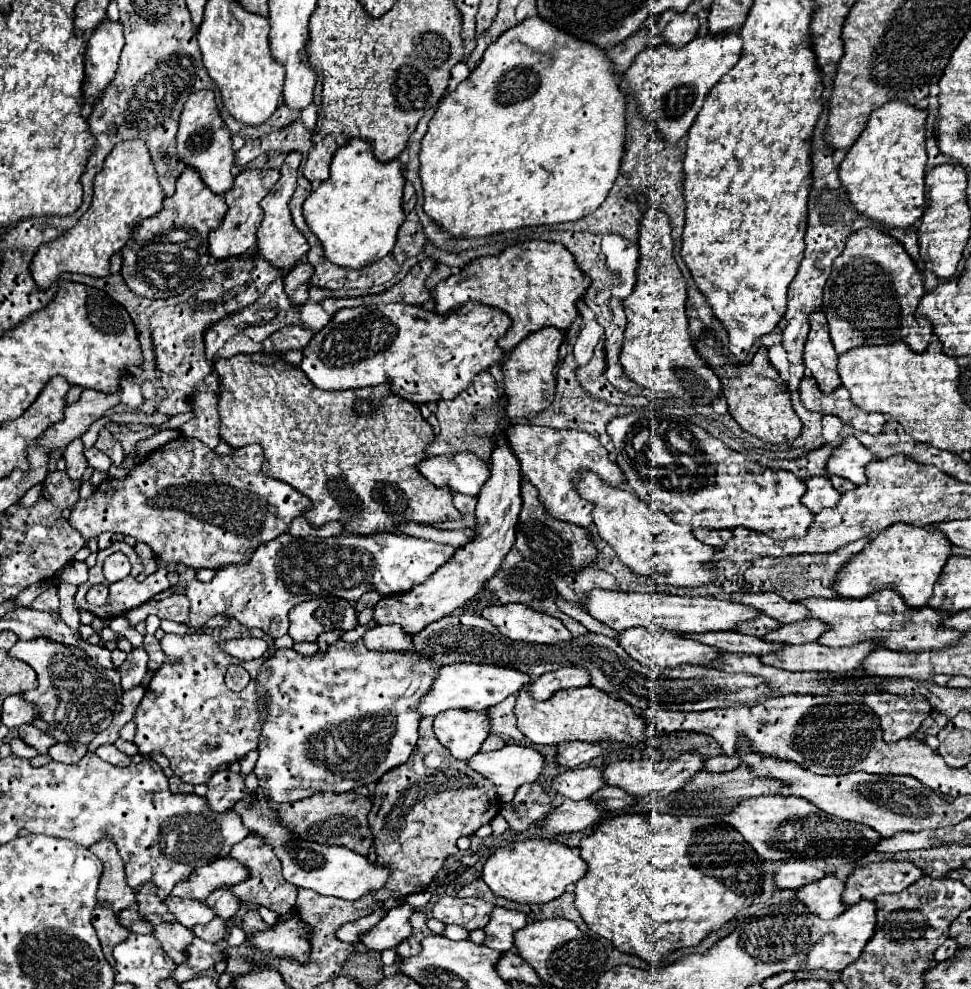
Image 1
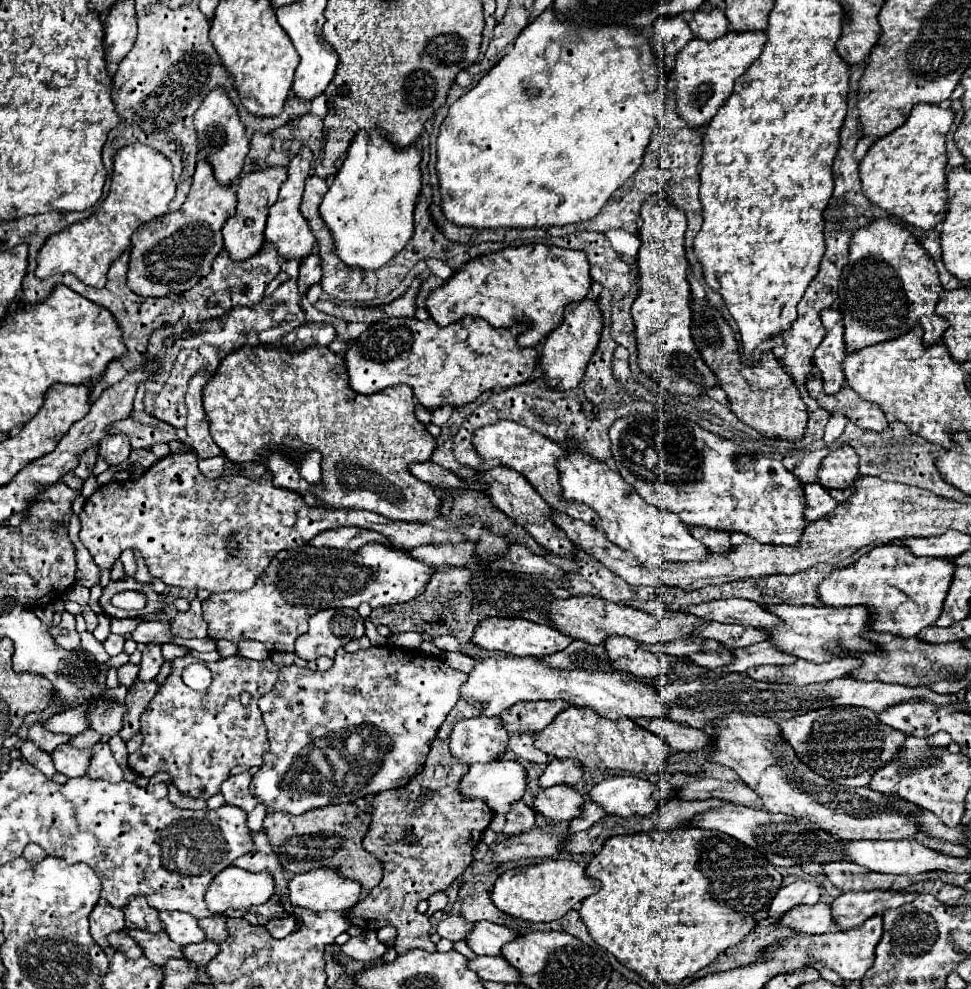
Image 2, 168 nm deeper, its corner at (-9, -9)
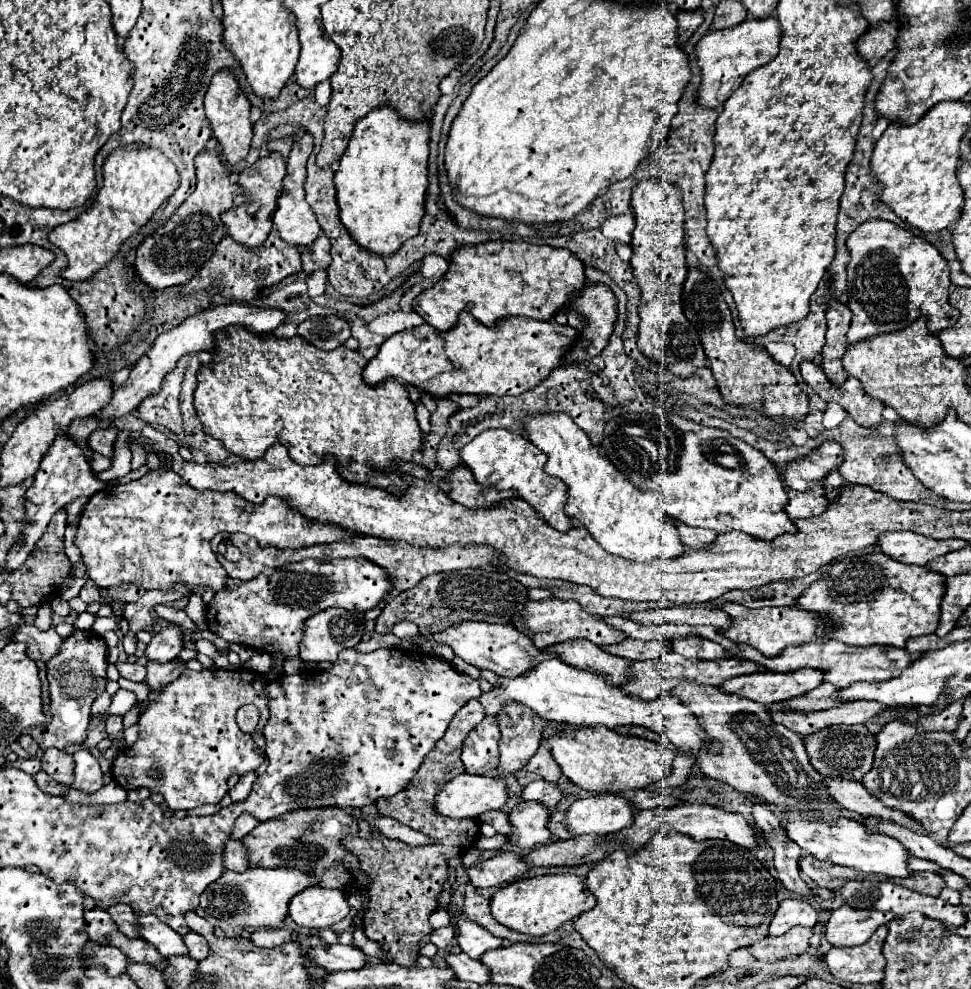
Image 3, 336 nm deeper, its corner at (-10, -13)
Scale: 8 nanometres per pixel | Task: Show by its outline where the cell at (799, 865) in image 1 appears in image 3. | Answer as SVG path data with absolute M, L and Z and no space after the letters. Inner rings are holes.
M789 897L779 903L769 925L769 935L783 935L793 925L813 927L817 923L817 911L805 897Z

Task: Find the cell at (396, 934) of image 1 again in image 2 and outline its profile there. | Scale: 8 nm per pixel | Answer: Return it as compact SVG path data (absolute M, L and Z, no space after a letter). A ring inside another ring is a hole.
M362 931L358 937L352 937L348 943L344 943L340 951L350 959L372 963L386 953L386 945L376 939L376 931Z

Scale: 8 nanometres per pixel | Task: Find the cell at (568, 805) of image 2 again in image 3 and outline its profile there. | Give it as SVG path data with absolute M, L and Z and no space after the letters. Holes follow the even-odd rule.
M533 801L515 805L515 809L509 813L509 819L515 827L509 839L521 849L533 849L547 843L551 837L551 831L547 831L547 819L551 817L551 813L553 811L547 811L545 807L541 807L541 803Z

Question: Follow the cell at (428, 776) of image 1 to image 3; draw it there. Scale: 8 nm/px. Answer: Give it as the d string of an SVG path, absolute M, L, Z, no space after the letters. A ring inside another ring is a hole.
M477 699L467 701L451 719L445 735L435 743L433 751L425 757L413 781L393 797L383 797L377 801L379 815L387 815L397 819L411 829L429 835L435 843L413 847L397 839L377 837L377 839L361 839L361 837L343 837L343 845L359 855L361 869L371 877L371 903L363 919L363 931L369 939L379 941L383 949L387 949L395 963L411 967L419 959L419 943L433 929L429 925L429 915L437 909L437 893L443 889L447 881L449 865L447 861L453 857L461 857L465 847L475 845L479 839L479 821L477 819L447 819L435 811L435 793L439 793L447 781L455 779L465 771L461 761L461 743L468 733L483 721L485 711Z

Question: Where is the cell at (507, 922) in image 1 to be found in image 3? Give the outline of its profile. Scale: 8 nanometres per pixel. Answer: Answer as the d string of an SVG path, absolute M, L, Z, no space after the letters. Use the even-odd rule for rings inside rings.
M461 913L457 915L457 927L459 927L459 935L457 935L459 947L463 953L467 953L473 959L481 959L481 955L485 951L505 945L505 941L501 937L491 935L487 929L465 919Z

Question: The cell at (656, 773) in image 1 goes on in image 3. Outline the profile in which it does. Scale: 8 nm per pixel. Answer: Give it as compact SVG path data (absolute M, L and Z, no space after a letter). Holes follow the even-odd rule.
M595 795L573 801L573 805L567 811L567 827L573 835L609 835L615 831L621 831L623 827L631 825L631 819L635 817L633 803L623 795Z

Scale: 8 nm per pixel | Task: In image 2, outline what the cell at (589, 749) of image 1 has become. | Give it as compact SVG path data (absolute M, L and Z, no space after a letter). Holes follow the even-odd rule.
M554 759L548 763L546 771L540 775L538 785L542 789L546 787L554 787L554 785L568 785L572 787L580 777L582 777L582 767L578 767L578 763L574 763L574 759L566 759L566 763Z

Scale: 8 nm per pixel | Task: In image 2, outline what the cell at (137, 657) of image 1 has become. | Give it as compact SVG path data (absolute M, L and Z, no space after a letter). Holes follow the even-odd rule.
M148 643L146 649L142 651L142 661L140 661L140 679L142 681L150 681L158 675L160 667L164 663L164 657L162 657L162 649L158 643Z

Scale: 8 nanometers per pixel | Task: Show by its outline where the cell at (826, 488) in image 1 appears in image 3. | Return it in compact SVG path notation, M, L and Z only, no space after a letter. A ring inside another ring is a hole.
M787 489L789 495L789 503L785 505L787 515L791 515L791 519L805 519L805 517L813 517L825 511L825 507L829 507L829 501L825 497L823 491L791 491Z

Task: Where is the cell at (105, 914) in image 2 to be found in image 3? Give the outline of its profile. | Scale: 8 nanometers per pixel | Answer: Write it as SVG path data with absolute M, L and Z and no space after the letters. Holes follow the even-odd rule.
M93 899L85 901L85 929L89 933L89 939L97 943L107 943L107 935L111 931L117 931L111 915L99 905L95 905Z

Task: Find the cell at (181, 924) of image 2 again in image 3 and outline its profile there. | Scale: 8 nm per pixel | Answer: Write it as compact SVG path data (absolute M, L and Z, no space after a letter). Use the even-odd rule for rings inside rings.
M141 915L139 925L141 925L139 937L153 943L163 957L187 955L187 945L183 943L183 935L177 935L175 929L161 923L155 915Z

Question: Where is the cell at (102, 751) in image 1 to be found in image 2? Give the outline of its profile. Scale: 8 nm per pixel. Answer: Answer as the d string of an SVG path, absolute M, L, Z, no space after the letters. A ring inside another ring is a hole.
M94 743L92 745L92 759L90 759L86 777L106 779L106 781L112 781L112 783L122 781L122 769L116 765L112 751L106 743Z

